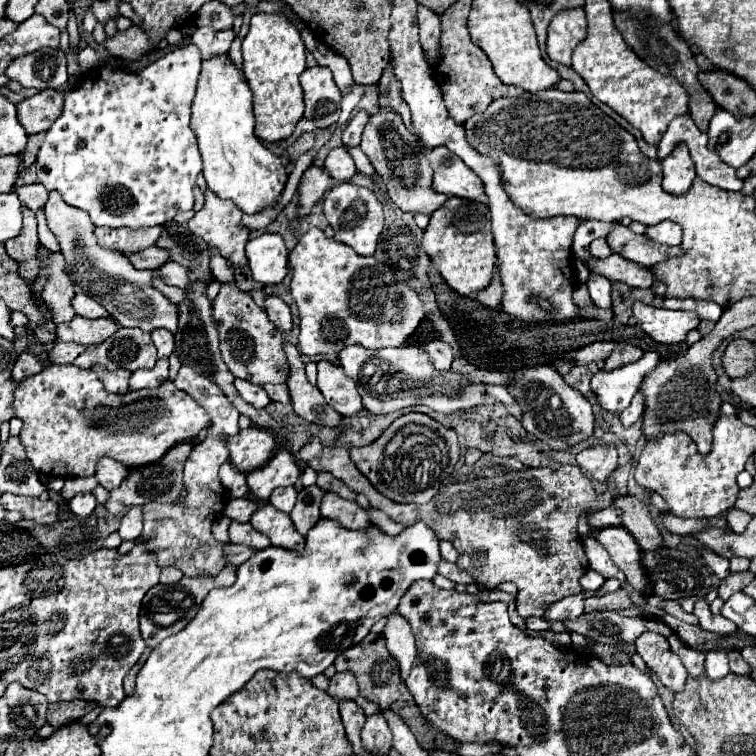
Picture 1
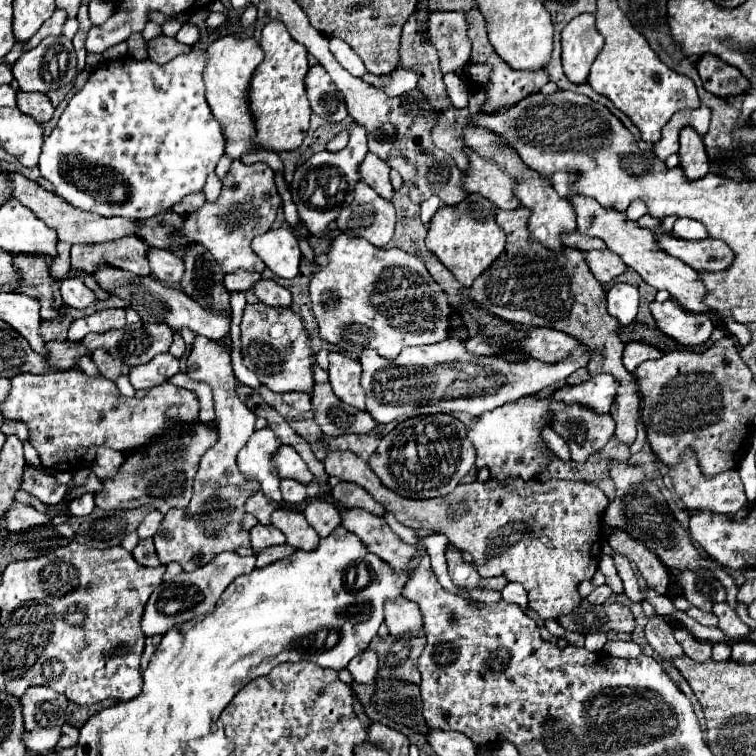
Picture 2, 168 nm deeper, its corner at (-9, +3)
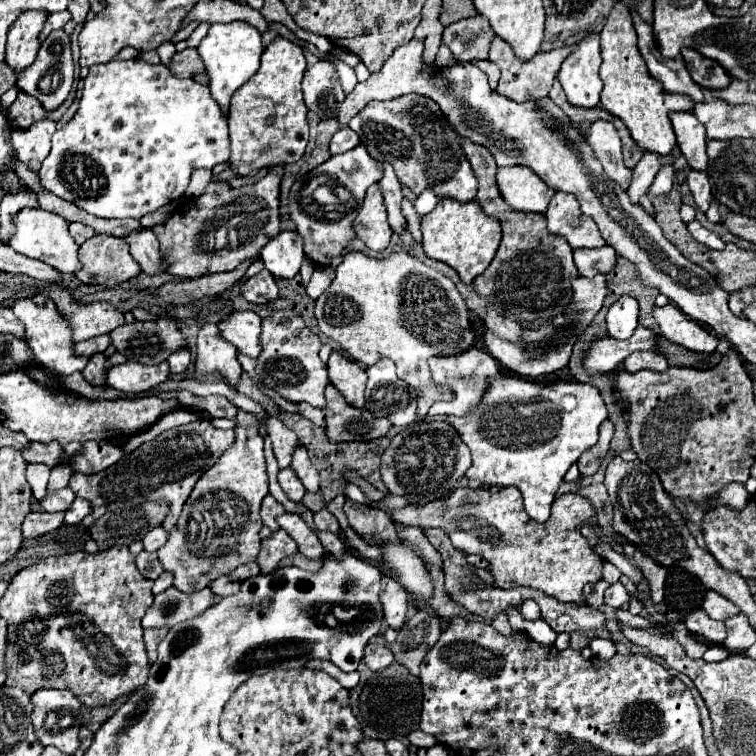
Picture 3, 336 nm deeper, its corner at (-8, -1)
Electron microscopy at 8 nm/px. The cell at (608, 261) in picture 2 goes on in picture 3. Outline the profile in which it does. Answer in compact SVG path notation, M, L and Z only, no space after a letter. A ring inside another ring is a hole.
M610 245L600 249L574 249L574 263L582 277L596 277L596 275L610 275L616 269L618 255Z

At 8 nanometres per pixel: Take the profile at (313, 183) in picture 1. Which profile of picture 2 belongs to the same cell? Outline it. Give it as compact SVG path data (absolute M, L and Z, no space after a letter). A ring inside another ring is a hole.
M357 125L351 131L351 139L345 149L337 153L321 151L313 155L309 161L305 161L301 167L297 167L293 183L291 183L291 195L293 195L293 203L297 205L301 223L307 227L309 235L321 239L327 233L327 227L337 219L339 211L347 207L347 203L351 205L355 185L361 177L359 167L365 155L367 155L367 137L363 133L363 127Z

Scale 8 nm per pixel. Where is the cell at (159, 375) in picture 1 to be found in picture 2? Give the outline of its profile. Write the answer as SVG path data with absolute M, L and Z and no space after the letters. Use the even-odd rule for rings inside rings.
M159 353L145 365L131 367L129 381L135 389L151 389L165 383L179 371L179 359L171 357L171 353Z

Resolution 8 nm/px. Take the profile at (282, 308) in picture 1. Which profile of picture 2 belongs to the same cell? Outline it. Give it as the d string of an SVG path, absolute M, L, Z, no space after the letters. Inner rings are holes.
M259 279L251 287L251 291L263 305L273 305L273 307L289 307L291 305L291 293L271 279Z

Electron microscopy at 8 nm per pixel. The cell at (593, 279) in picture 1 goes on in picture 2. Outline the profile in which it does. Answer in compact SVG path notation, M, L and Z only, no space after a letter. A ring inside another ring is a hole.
M613 285L611 291L607 293L607 309L609 313L621 323L621 325L631 325L637 317L639 309L639 293L633 285Z

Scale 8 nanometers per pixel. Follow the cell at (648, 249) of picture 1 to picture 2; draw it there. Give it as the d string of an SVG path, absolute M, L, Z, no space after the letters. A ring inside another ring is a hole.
M657 233L657 237L659 237L659 245L663 245L663 251L671 253L673 257L679 257L697 271L705 271L705 273L725 271L735 259L731 247L721 239L709 237L701 241L685 241L663 233Z

